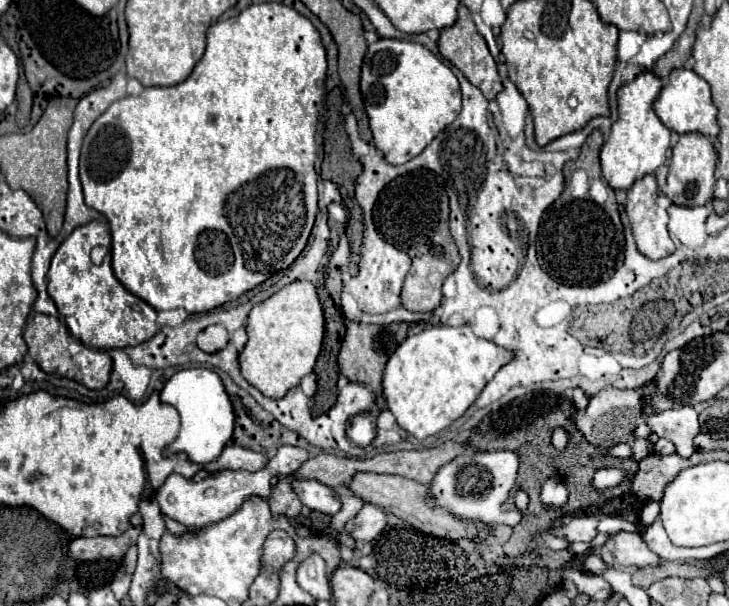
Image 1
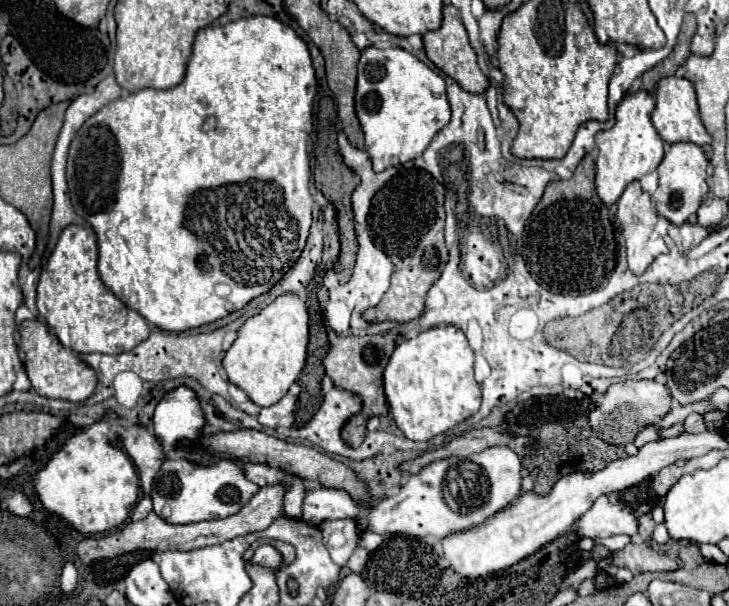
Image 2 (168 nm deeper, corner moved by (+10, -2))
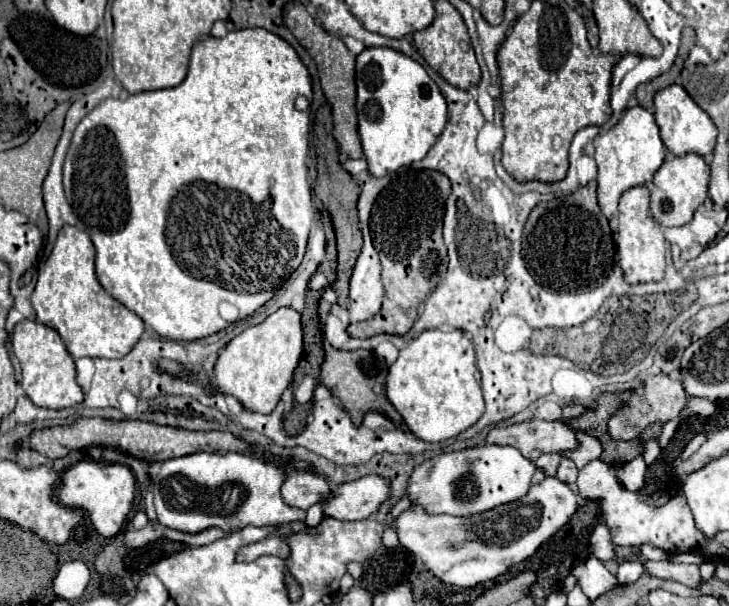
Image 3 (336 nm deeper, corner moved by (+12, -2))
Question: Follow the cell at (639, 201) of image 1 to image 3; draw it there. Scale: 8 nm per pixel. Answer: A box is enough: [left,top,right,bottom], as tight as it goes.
[618,185,666,283]

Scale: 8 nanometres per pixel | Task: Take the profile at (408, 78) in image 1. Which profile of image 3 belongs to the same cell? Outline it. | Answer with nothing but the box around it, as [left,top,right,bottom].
[356,47,448,177]

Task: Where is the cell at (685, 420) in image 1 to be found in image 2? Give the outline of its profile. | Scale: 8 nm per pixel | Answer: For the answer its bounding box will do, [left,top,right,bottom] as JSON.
[684,413,706,433]

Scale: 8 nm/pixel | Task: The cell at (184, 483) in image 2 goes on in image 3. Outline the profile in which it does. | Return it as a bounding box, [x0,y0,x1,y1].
[152,453,306,533]

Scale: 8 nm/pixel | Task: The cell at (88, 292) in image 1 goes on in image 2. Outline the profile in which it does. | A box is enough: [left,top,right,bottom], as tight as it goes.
[36,225,150,355]

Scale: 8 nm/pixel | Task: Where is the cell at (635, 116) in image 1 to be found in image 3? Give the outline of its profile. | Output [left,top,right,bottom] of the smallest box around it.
[594,105,666,219]

